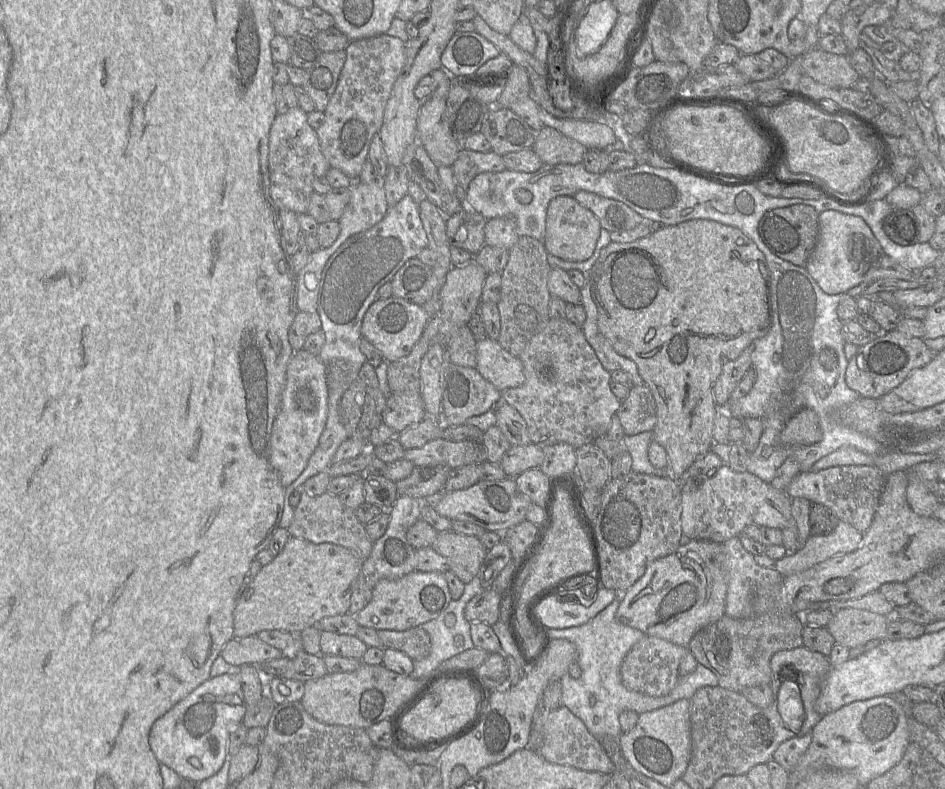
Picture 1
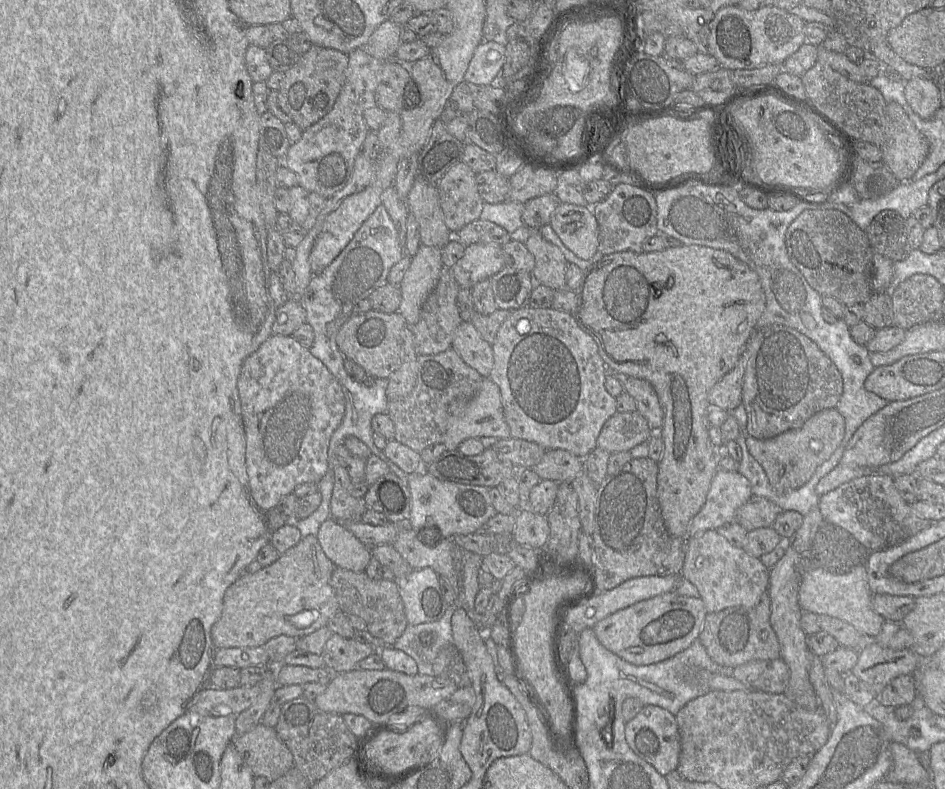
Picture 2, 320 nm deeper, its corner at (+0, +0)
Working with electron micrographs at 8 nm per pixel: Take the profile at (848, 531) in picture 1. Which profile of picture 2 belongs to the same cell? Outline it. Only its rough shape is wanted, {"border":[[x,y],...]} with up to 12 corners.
{"border":[[815,567],[801,577],[803,612],[840,619],[866,640],[884,619],[872,610],[867,571]]}

